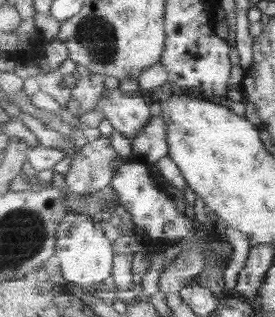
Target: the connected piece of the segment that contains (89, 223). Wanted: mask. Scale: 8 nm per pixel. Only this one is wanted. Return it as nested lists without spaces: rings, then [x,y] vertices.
[[[69,212],[58,228],[57,252],[54,261],[59,265],[66,281],[81,287],[90,294],[97,294],[103,284],[112,278],[114,269],[114,243],[106,237],[103,223],[82,213]]]

